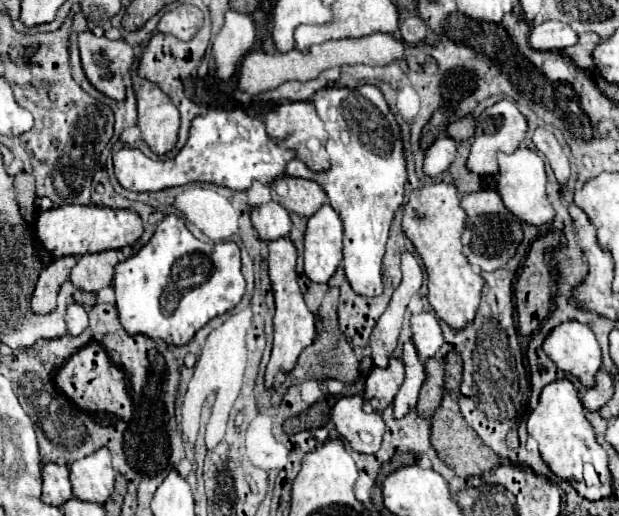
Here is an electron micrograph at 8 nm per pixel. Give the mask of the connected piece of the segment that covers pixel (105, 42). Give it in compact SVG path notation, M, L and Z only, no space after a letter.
M90 30L78 36L78 46L82 68L92 86L114 100L124 100L124 76L134 62L132 46L126 40L108 40L106 36L96 38Z

